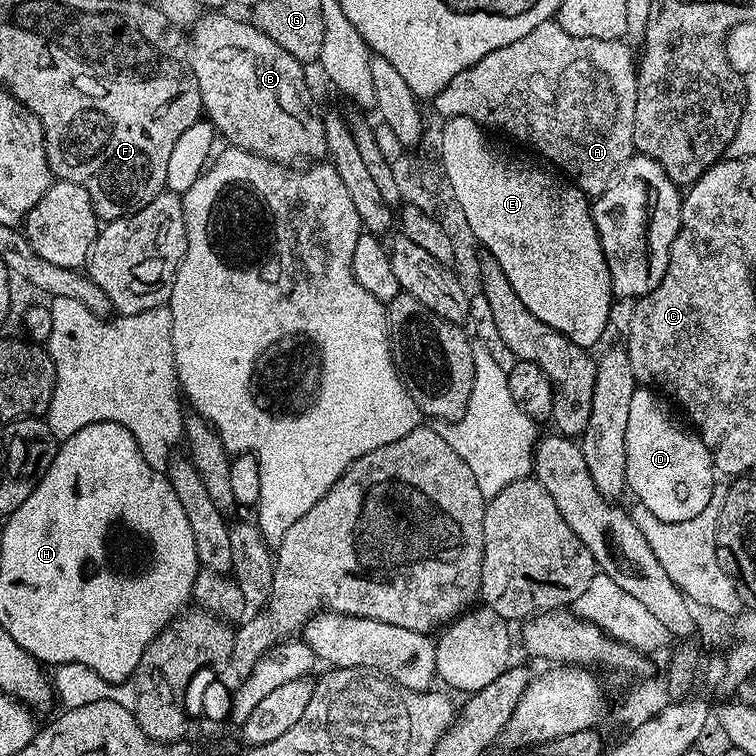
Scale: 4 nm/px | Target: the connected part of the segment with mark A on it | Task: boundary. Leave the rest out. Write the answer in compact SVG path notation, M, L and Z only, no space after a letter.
M555 19L547 20L542 22L542 26L534 26L526 38L518 38L518 42L510 42L510 46L502 46L502 50L486 54L486 58L477 64L450 78L450 82L446 82L446 86L434 98L436 112L440 118L465 116L481 124L485 130L497 128L529 144L549 160L549 165L557 164L552 166L589 197L595 198L608 187L622 165L634 154L638 66L634 61L634 52L627 46L623 39L574 38L574 34L566 34Z

